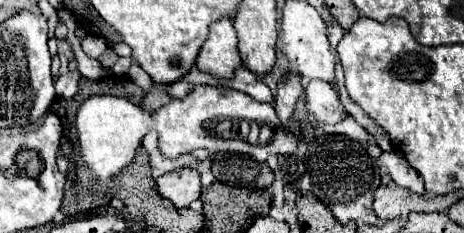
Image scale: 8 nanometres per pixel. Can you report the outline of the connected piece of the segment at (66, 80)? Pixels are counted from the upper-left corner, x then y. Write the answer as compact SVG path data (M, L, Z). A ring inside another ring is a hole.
M78 70L60 75L54 82L56 96L70 99L78 92L81 74Z

